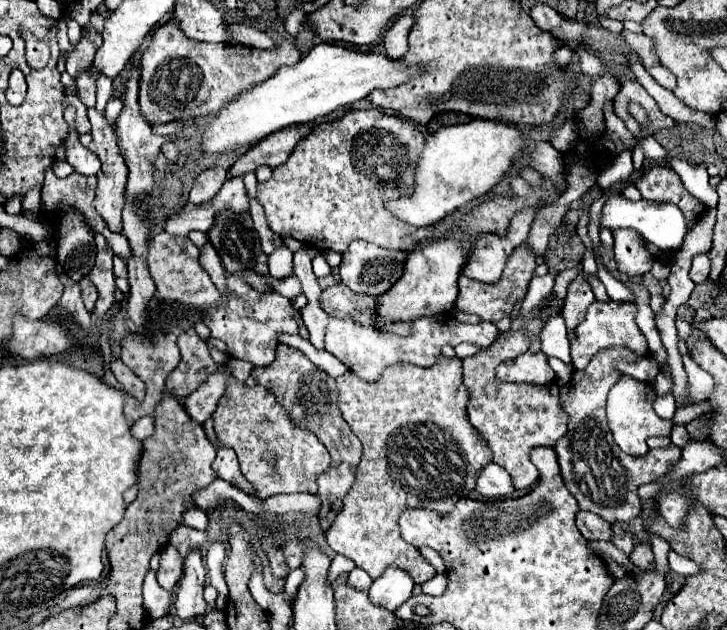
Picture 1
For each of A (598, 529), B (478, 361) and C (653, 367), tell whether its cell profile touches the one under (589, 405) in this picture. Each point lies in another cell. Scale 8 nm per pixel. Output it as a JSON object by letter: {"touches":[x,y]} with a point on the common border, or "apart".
{"A":{"touches":[597,515]},"B":{"touches":[567,415]},"C":{"touches":[625,361]}}

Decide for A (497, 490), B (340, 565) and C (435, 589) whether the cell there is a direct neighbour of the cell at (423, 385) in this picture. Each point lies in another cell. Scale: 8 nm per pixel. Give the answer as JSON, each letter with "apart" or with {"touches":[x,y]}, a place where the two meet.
{"A":{"touches":[479,474]},"B":{"touches":[348,558]},"C":{"touches":[429,579]}}

